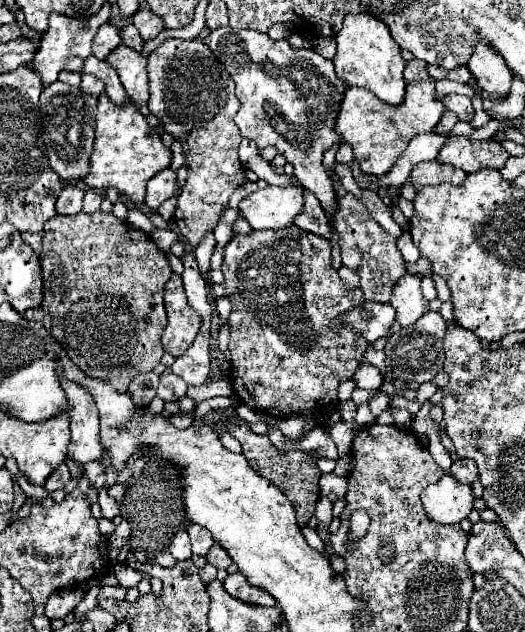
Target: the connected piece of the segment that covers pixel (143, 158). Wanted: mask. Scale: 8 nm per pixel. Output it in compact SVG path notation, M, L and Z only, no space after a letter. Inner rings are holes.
M105 93L99 95L95 117L95 141L89 157L89 173L83 177L85 185L93 189L117 189L127 203L141 205L145 199L147 181L171 163L169 149L163 147L157 131L147 123L135 105L115 105Z

